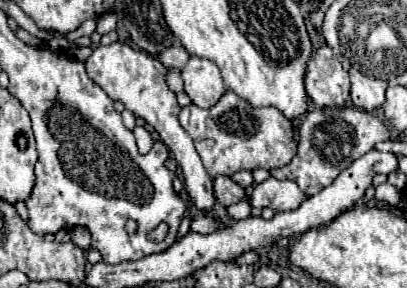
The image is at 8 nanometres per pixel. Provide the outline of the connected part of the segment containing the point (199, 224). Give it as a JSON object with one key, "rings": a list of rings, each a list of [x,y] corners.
{"rings":[[[199,214],[197,218],[191,220],[191,230],[193,230],[193,232],[209,234],[209,232],[213,232],[213,230],[217,230],[217,228],[219,228],[219,224],[215,222],[215,218],[211,218],[211,216],[207,216],[207,214]]]}

